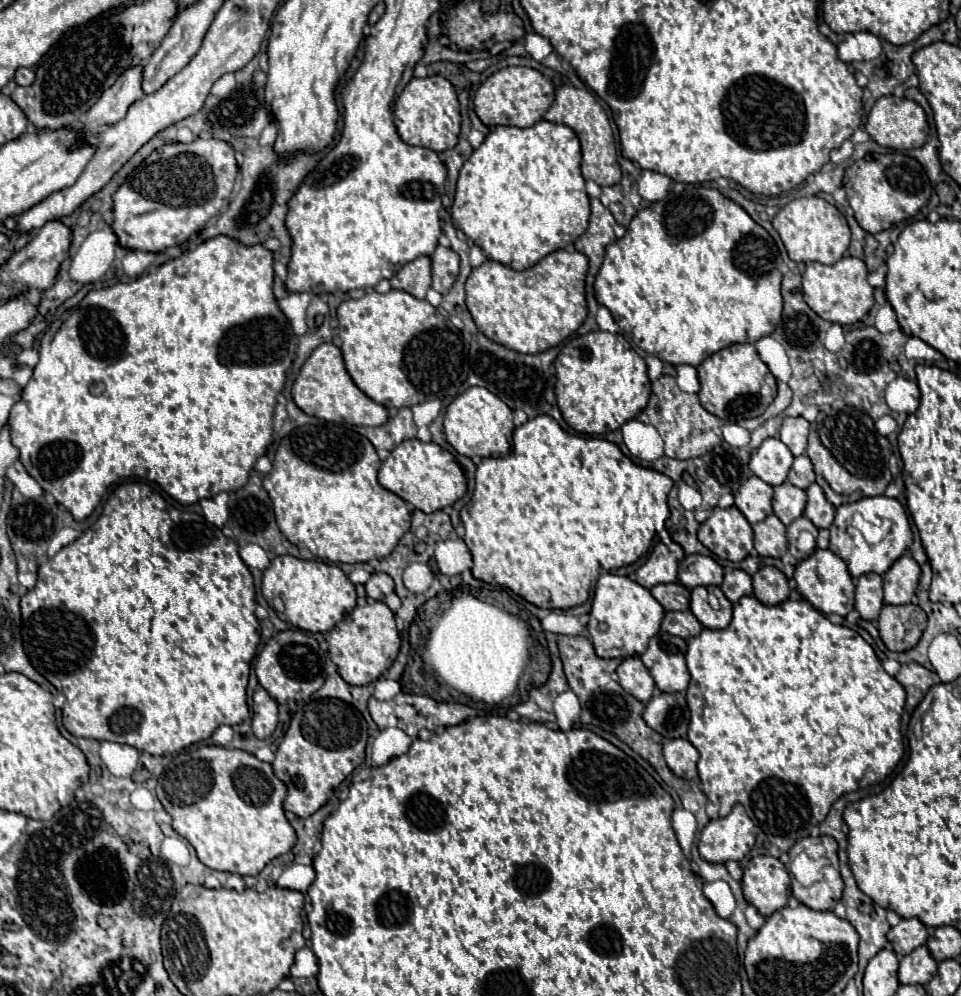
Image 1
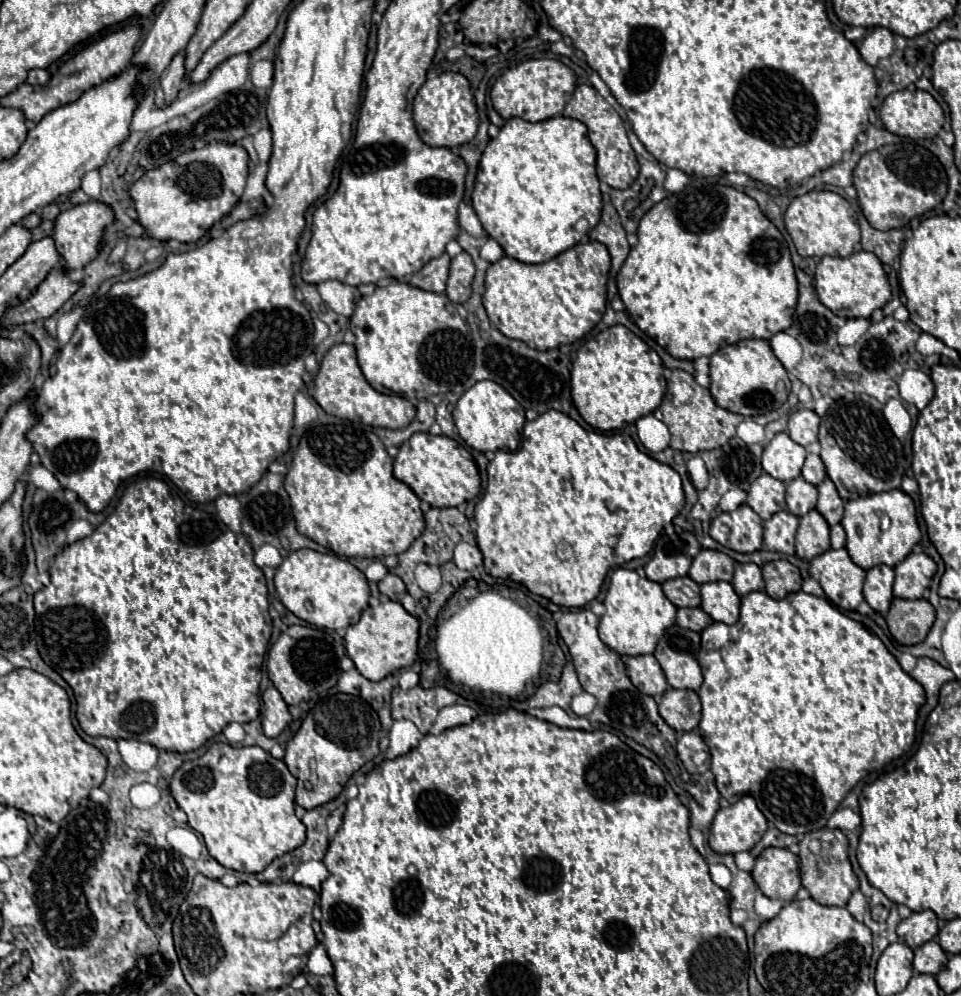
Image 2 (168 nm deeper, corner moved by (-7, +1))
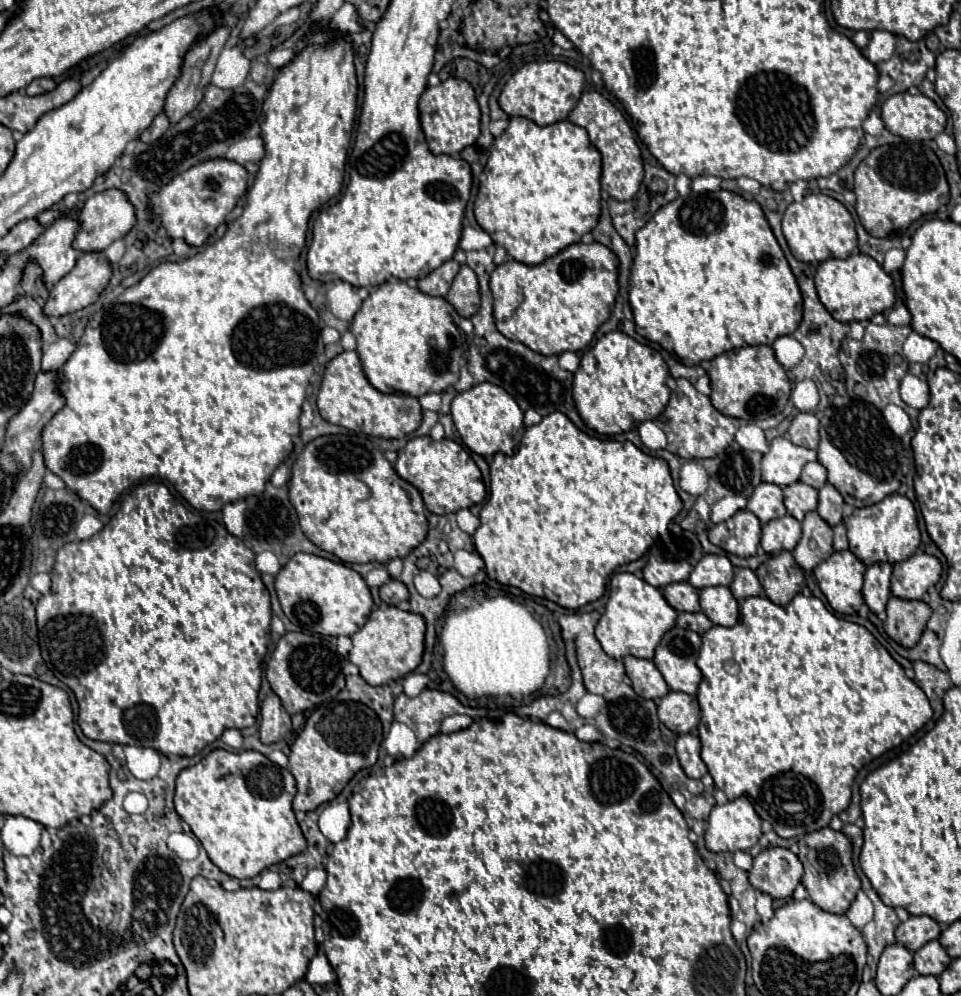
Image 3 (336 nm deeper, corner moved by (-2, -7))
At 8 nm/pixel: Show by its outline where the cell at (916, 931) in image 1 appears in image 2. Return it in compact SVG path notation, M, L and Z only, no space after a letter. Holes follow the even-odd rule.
M932 910L912 912L910 918L902 920L896 928L898 938L908 944L912 950L922 946L928 940L934 940L938 934L938 918Z

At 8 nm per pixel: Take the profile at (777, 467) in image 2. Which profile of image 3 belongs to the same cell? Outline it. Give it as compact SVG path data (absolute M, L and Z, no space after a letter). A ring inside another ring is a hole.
M779 436L769 444L769 452L763 456L763 480L789 486L799 480L803 466L811 460L817 460L815 450L795 446L789 438Z

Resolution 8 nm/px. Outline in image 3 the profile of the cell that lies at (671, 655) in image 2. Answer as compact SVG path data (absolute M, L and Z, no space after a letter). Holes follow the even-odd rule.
M671 628L659 642L655 652L655 666L663 674L671 690L695 694L703 678L697 668L697 654L701 648L701 636L693 630Z

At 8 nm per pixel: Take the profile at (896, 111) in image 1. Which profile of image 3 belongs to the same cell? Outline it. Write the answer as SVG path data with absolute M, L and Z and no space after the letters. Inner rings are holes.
M899 92L885 100L881 118L889 132L907 140L931 140L945 130L945 112L925 94Z

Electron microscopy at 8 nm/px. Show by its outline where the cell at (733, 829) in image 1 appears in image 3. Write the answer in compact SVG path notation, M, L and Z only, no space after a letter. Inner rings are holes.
M741 796L713 806L705 830L705 844L711 852L737 852L755 846L761 835L761 818L749 798Z

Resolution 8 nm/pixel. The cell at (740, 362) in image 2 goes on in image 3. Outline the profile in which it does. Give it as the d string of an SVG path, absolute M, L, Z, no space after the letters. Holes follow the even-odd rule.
M743 346L729 350L711 360L711 402L721 414L743 418L749 422L779 414L791 394L791 384L785 368L777 362L771 346Z

